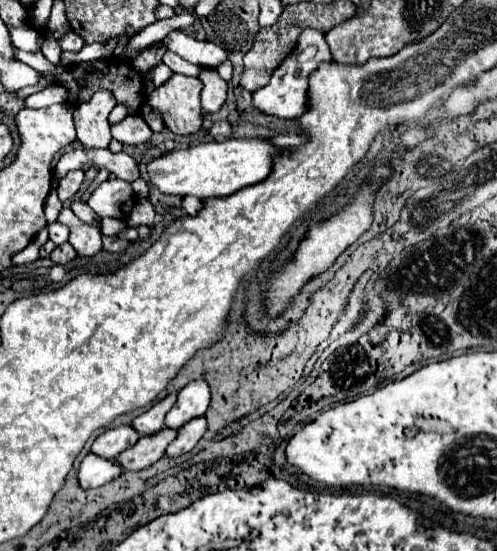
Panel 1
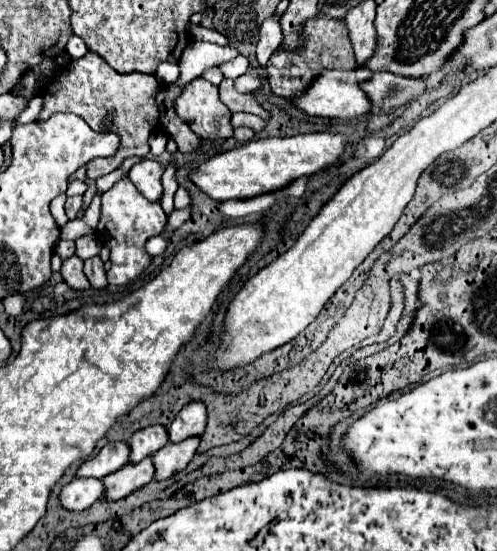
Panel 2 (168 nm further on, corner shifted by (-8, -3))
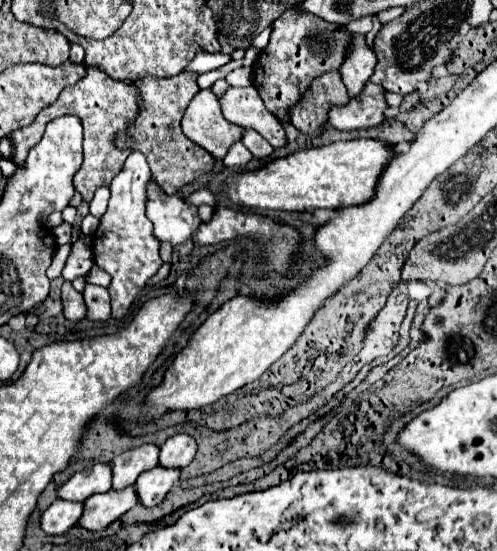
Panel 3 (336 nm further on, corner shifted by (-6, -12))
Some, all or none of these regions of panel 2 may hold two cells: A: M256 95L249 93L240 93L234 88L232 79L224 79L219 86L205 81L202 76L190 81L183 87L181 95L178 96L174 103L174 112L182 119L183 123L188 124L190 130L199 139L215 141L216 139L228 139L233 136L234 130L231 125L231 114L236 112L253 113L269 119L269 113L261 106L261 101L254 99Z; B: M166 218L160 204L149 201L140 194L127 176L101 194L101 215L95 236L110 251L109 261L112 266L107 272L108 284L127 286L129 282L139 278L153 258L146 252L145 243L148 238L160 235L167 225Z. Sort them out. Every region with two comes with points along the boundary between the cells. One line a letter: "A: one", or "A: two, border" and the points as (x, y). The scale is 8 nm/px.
A: two, border (219, 86), (219, 100), (231, 113)
B: one

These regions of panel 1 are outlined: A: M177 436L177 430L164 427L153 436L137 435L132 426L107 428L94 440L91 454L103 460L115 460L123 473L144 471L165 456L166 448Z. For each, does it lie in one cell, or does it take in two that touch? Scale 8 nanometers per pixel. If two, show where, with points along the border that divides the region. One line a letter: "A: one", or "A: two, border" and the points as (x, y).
A: two, border (140, 436), (127, 448), (115, 459)

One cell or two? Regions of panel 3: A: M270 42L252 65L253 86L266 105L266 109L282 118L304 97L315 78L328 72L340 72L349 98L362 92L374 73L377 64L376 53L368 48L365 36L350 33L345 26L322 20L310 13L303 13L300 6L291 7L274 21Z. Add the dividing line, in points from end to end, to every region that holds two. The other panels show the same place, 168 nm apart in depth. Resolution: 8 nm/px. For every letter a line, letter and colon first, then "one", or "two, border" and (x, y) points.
A: two, border (351, 33), (352, 38), (348, 52), (339, 71)

